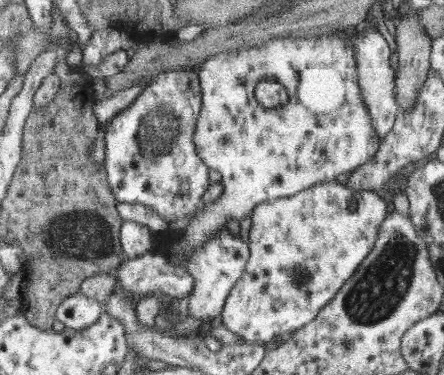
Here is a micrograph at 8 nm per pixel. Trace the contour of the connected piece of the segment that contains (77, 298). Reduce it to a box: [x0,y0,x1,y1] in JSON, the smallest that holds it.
[57,292,104,331]

